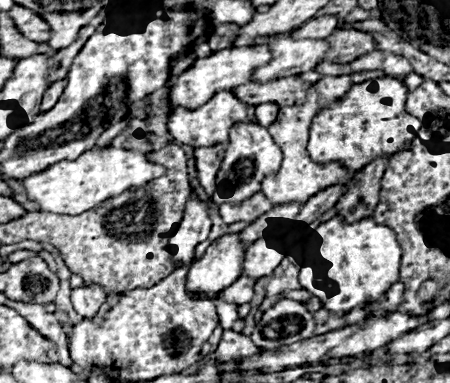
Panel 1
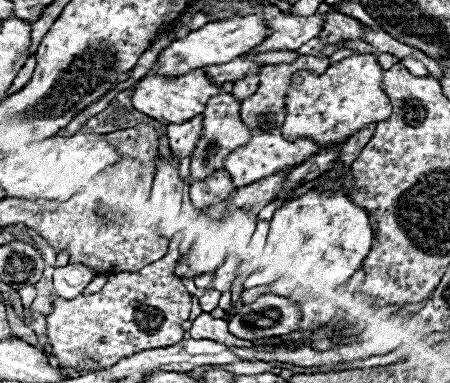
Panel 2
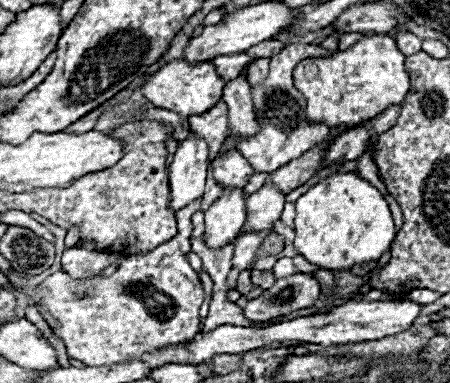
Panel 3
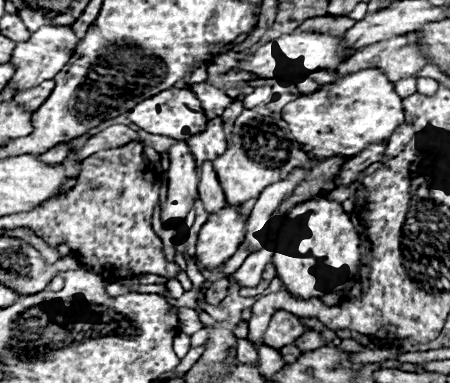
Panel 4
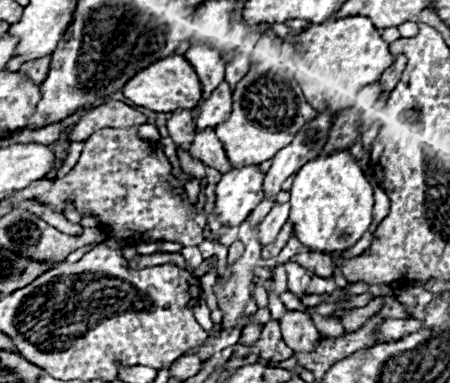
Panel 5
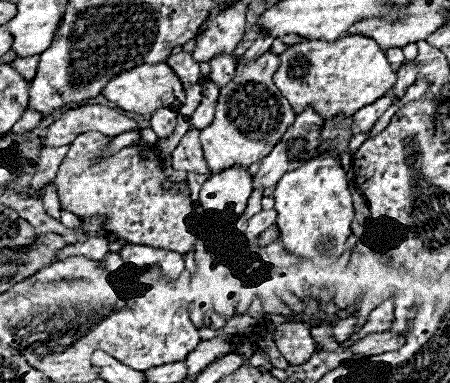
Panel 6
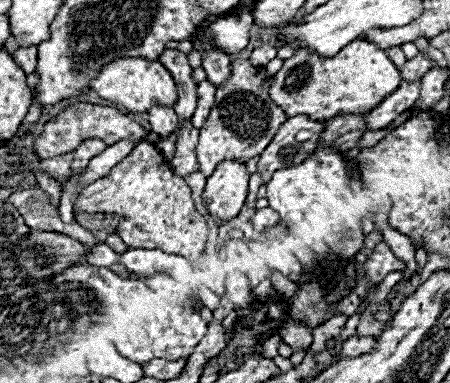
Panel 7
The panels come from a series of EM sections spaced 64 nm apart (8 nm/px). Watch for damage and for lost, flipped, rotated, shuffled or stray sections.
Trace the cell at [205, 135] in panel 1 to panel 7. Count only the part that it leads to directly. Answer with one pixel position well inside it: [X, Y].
[135, 85]

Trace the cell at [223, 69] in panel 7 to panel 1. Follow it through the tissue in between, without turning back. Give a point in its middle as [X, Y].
[252, 155]

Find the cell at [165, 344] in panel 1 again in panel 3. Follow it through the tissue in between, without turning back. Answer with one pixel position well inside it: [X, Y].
[154, 302]

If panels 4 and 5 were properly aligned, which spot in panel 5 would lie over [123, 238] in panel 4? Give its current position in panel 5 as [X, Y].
[133, 206]

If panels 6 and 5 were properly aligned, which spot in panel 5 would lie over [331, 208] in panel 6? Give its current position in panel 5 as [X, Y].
[349, 196]

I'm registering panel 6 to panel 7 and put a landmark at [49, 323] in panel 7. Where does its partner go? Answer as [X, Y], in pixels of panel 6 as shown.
[65, 314]

